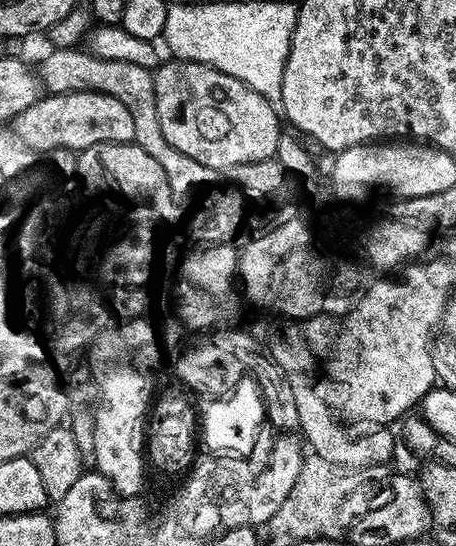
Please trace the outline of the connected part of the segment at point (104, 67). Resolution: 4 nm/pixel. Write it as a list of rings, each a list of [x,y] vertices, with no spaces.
[[[59,45],[54,48],[37,66],[37,74],[42,90],[53,95],[64,95],[70,91],[96,91],[97,93],[105,93],[109,97],[117,97],[117,101],[121,101],[121,105],[125,105],[135,114],[135,141],[141,149],[145,149],[145,153],[149,153],[149,157],[153,157],[153,161],[157,161],[157,165],[161,165],[161,169],[165,169],[165,177],[169,181],[169,189],[179,189],[179,161],[187,161],[187,155],[181,153],[177,149],[173,149],[169,145],[169,141],[165,141],[165,137],[161,133],[161,121],[157,121],[157,97],[155,96],[155,76],[150,70],[140,67],[140,65],[130,64],[129,61],[123,60],[103,60],[99,56],[95,56],[87,49],[82,49],[75,45]]]

